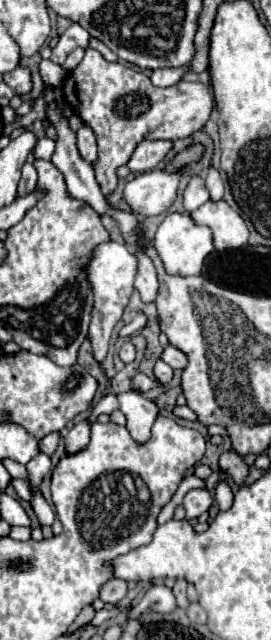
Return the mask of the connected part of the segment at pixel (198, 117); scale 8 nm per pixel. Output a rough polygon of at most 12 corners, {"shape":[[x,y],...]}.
{"shape":[[88,48],[64,80],[94,130],[98,184],[140,140],[188,138],[210,86],[150,78]]}

